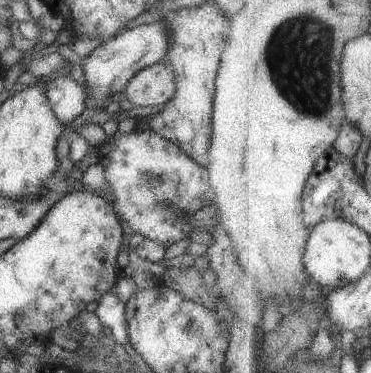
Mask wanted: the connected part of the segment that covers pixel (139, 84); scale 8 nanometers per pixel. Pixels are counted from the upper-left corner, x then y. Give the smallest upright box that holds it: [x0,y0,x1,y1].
[121,61,173,107]

